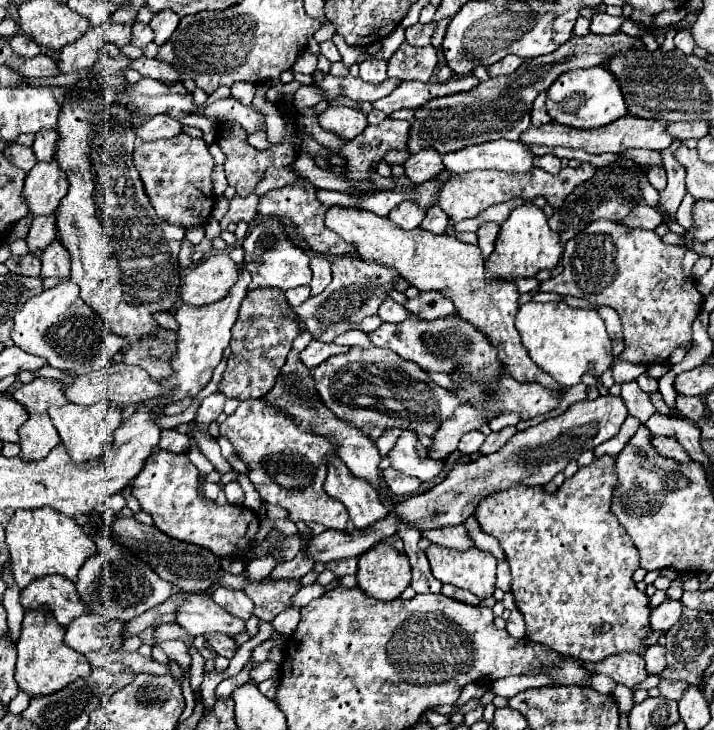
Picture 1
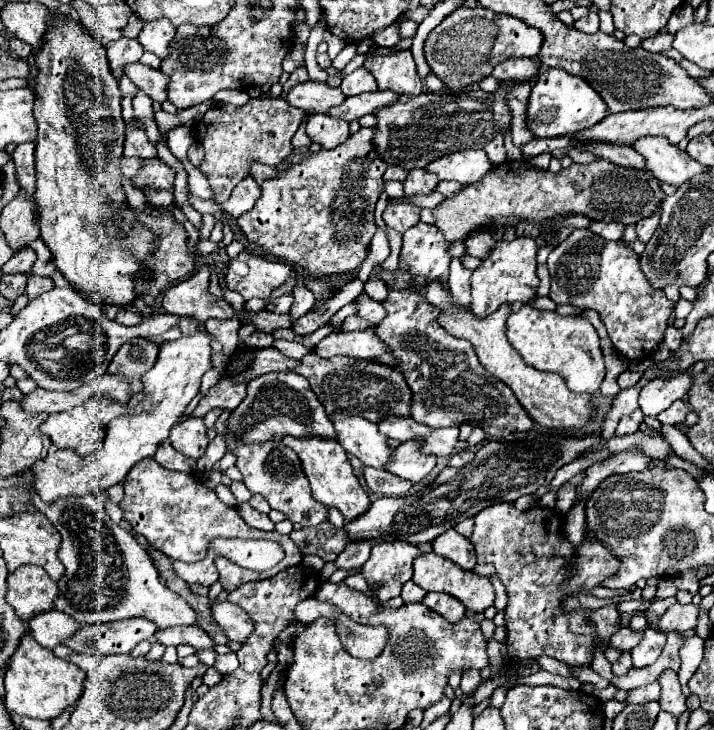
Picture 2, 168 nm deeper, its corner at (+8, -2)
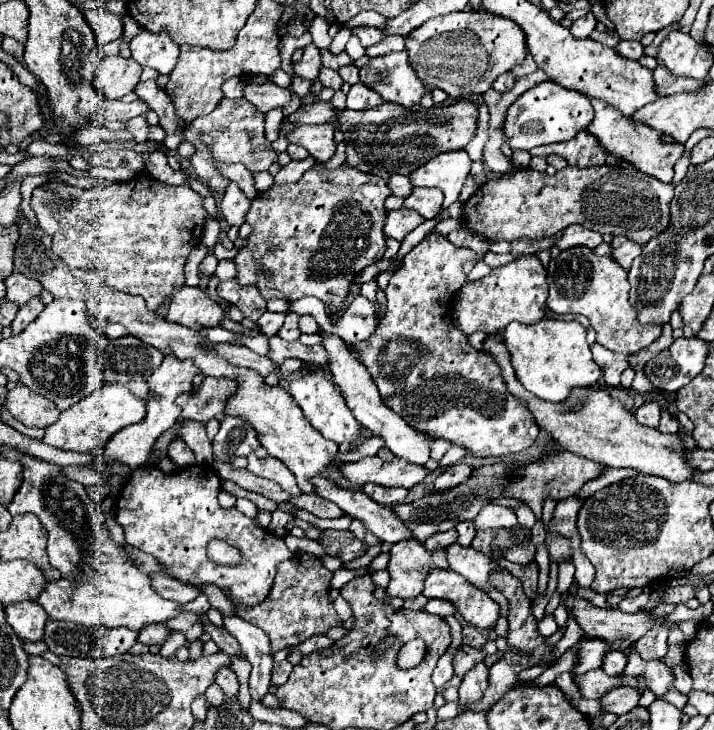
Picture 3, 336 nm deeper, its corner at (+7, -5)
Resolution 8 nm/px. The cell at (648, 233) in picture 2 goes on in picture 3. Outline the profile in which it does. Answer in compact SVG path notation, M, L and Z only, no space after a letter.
M613 237L611 241L611 257L625 269L631 267L633 259L641 255L641 245L625 239L625 237Z

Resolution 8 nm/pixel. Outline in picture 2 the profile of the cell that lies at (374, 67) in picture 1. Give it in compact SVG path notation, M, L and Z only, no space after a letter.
M364 66L358 68L358 70L354 70L352 74L344 76L340 88L342 88L342 92L344 92L346 96L356 96L356 94L364 94L364 92L374 92L374 90L378 90L374 76L372 76Z

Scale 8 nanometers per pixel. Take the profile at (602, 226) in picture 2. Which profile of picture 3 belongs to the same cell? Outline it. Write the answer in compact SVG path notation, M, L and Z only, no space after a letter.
M573 225L573 227L565 227L563 235L557 239L555 247L559 247L561 251L571 249L571 247L597 247L601 243L601 235L595 231L587 231L581 225Z

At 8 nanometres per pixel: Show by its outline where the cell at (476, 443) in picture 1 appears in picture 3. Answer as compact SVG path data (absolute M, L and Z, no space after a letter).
M321 331L321 337L323 337L323 347L329 355L329 371L333 375L333 381L335 385L341 389L349 409L353 411L355 419L365 427L369 429L371 433L377 433L385 443L387 443L387 449L391 449L397 457L409 461L409 463L417 463L417 465L425 465L429 461L429 445L433 443L431 437L411 429L397 413L389 411L389 407L385 407L381 403L381 395L377 391L377 385L373 383L369 371L365 367L361 367L361 363L357 359L353 359L351 351L347 349L347 345L343 343L343 339L339 335L333 335L333 333L325 333Z

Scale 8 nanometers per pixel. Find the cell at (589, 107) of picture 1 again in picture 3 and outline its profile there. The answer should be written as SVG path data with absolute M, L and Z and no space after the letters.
M553 81L539 83L525 91L517 101L513 101L505 115L505 135L509 141L509 147L515 149L533 149L537 145L549 145L559 141L569 141L575 137L575 133L587 129L587 125L593 121L593 107L591 101L571 89L565 89Z

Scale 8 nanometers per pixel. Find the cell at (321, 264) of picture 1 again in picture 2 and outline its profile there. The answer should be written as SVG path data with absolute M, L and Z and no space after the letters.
M300 272L298 274L298 284L294 286L294 290L292 290L292 294L294 294L294 304L292 304L292 308L290 308L290 316L292 318L300 318L300 316L304 316L306 312L310 312L312 310L312 306L314 306L314 302L316 302L316 296L314 296L314 292L312 290L308 290L306 288L306 282L308 278Z

